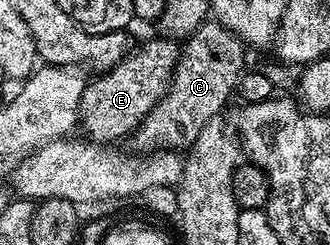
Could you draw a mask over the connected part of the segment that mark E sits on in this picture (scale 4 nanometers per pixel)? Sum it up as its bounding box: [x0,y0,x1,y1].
[79,39,179,143]

